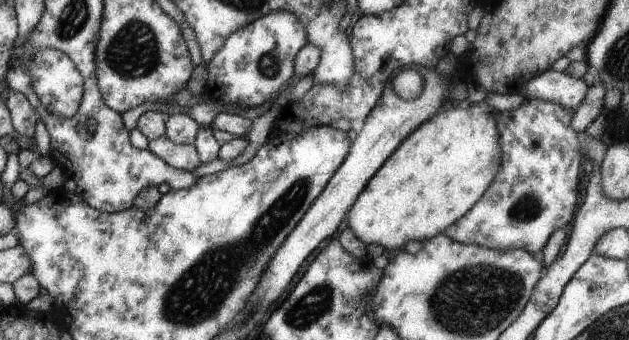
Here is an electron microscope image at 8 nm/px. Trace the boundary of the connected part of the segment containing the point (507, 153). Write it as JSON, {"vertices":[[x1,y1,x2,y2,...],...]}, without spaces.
{"vertices":[[526,98,519,107,496,114,502,152,499,172,474,208,446,229,444,234,465,245,480,245,503,251,523,248,537,255,542,252,554,230,574,221,580,200,582,158,586,158,586,154,582,145,584,134,578,134,572,126,573,114,557,102]]}

